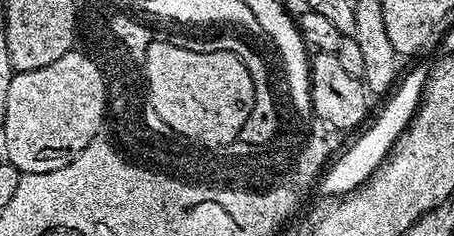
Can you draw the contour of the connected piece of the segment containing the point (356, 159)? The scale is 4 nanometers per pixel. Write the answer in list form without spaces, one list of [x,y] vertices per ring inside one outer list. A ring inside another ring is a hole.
[[[425,63],[415,66],[398,82],[394,91],[388,96],[387,102],[377,119],[355,141],[326,168],[321,181],[321,191],[328,197],[343,197],[356,191],[371,178],[373,172],[383,163],[383,159],[391,151],[392,145],[399,139],[401,132],[406,130],[414,118],[422,97],[425,93],[431,72]]]

